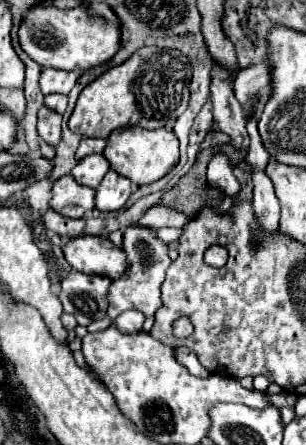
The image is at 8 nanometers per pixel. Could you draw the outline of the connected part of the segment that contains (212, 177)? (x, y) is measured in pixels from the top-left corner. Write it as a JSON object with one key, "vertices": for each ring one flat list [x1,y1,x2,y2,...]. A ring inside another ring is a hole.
{"vertices":[[215,154,213,160,207,166,207,184,219,192,223,192,223,196,235,198,239,196,241,184,237,182,237,178,233,176,233,168,229,166,227,156,223,154]]}

